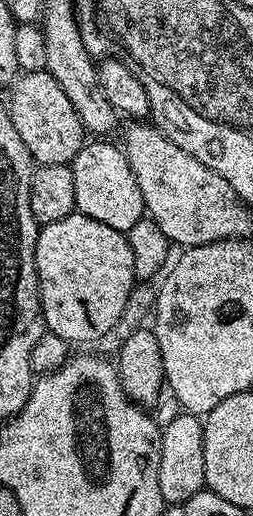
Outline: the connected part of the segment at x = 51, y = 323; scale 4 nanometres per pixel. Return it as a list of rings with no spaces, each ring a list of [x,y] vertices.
[[[75,213],[64,217],[64,221],[45,224],[38,233],[34,260],[38,270],[38,292],[42,298],[46,331],[64,337],[72,345],[93,344],[104,337],[124,312],[129,293],[136,284],[129,238],[123,232],[103,225],[101,221],[92,221],[92,217],[87,215]]]

